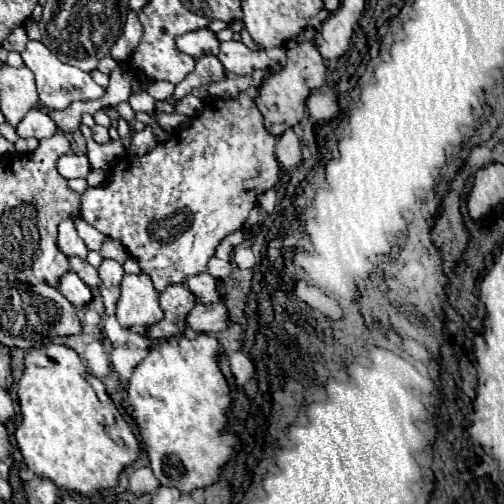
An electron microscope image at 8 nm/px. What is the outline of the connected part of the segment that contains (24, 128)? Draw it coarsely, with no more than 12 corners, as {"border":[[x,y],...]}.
{"border":[[39,108],[17,124],[21,138],[51,138],[57,124]]}

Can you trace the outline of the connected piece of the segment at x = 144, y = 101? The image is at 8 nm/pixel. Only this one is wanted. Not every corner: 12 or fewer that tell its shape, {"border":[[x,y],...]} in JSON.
{"border":[[147,90],[133,92],[127,102],[135,112],[153,112]]}

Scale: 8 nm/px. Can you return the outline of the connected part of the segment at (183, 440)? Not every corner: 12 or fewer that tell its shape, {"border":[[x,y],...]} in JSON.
{"border":[[213,334],[161,342],[127,402],[151,470],[193,492],[239,436]]}

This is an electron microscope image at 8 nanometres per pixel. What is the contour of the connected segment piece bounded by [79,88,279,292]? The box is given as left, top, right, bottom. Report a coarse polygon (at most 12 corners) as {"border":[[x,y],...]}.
{"border":[[257,88],[81,194],[155,290],[279,182]]}

